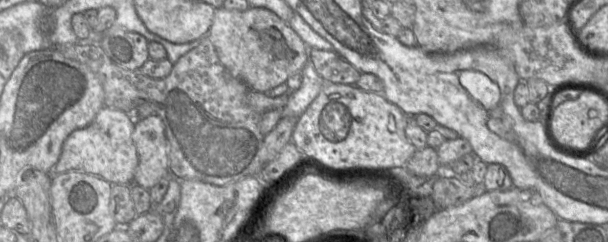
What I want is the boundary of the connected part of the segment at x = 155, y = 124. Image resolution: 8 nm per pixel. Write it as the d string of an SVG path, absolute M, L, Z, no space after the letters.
M156 114L144 119L135 119L132 133L139 162L134 174L134 183L150 190L169 171L168 140L164 123Z

